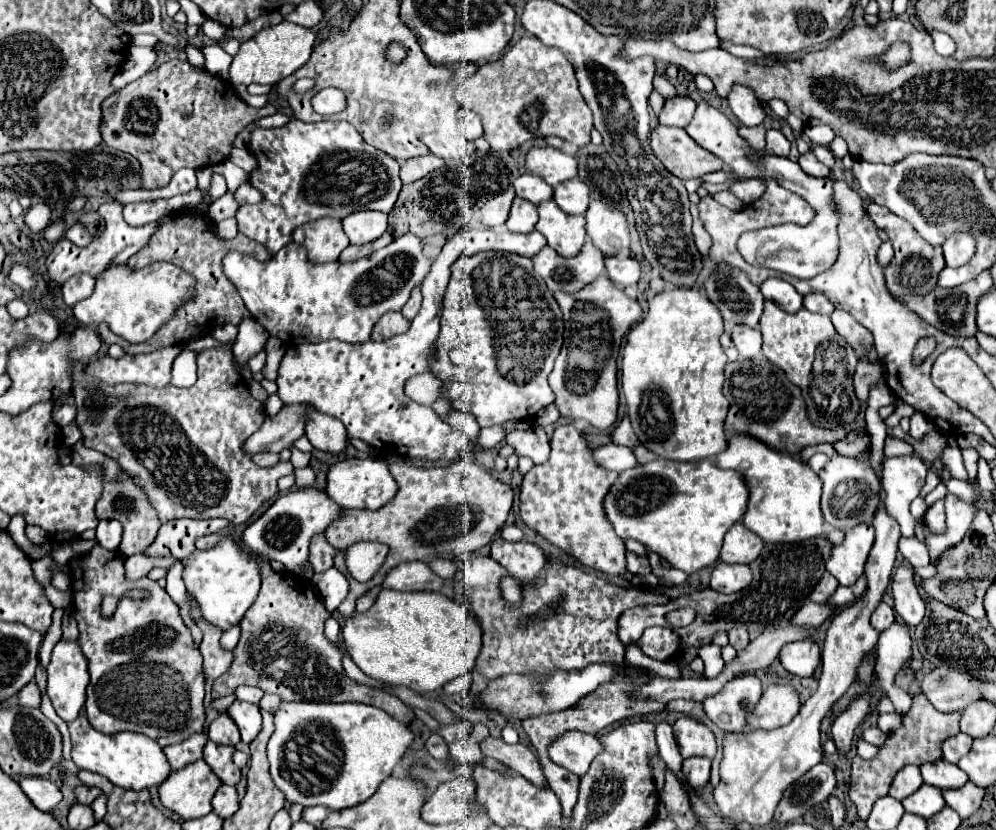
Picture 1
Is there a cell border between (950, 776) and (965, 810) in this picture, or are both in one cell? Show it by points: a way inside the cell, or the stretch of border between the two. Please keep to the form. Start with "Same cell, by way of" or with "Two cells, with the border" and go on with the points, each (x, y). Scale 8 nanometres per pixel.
Two cells, with the border (941, 790), (958, 789), (964, 786), (964, 784), (966, 784), (966, 782), (969, 781)

